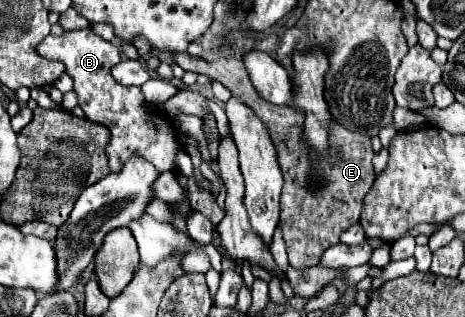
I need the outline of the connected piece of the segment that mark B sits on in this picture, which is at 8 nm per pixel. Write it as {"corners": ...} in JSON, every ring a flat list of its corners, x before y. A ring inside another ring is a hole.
{"corners":[[90,27,80,31,68,31,62,37,48,35,40,45,38,53,46,59,56,59,66,65,66,73,74,79,74,91,78,93,78,105,84,109,86,119,94,123,102,123,110,129,112,139,106,147,110,169,118,171,124,161,132,153,140,153,144,159,148,159,160,173,162,171,176,171,178,181,186,189,186,179,176,167,176,129,170,119,166,119,164,113,158,113,152,121,146,119,146,103,140,87,124,87,118,81,112,79,110,69,122,61,122,55,118,47,110,41,104,41,98,37]]}

